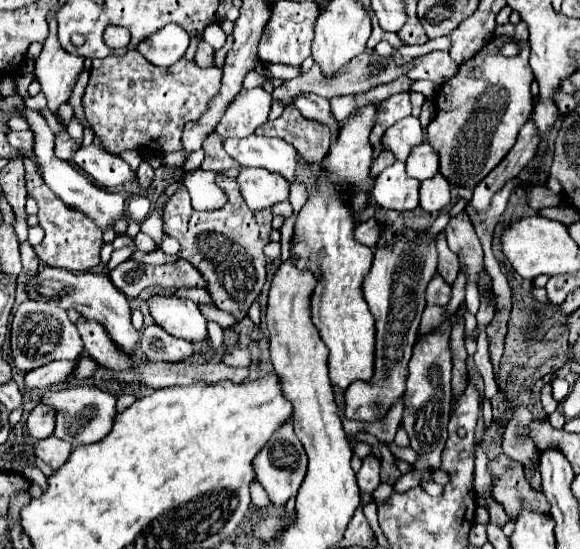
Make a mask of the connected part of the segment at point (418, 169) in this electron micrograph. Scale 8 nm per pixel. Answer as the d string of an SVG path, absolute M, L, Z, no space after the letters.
M421 143L411 151L411 157L405 165L409 177L425 181L439 173L439 155L435 153L435 149L431 149L429 143Z

